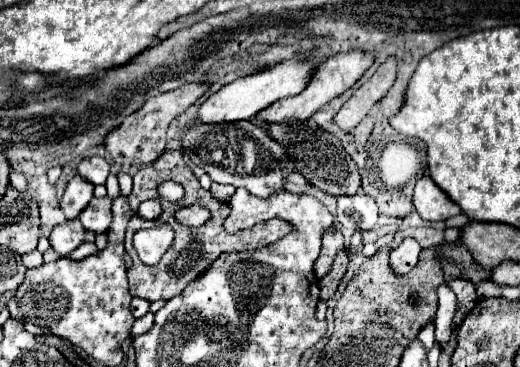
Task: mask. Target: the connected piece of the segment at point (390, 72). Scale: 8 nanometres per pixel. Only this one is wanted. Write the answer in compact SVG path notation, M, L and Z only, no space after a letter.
M390 56L384 64L378 66L374 76L352 94L352 98L334 116L334 122L338 124L340 130L350 132L352 128L356 128L368 116L370 108L388 94L388 90L396 80L396 70L398 70L396 66L398 66L396 56Z

